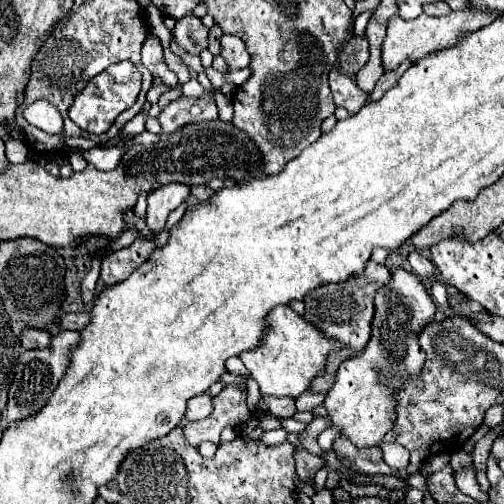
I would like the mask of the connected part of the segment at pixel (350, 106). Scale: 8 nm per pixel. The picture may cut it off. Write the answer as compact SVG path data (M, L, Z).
M333 68L329 74L329 86L335 106L343 106L351 114L359 112L359 108L367 104L367 94L357 86L355 80L351 80L345 72L339 72L337 68Z

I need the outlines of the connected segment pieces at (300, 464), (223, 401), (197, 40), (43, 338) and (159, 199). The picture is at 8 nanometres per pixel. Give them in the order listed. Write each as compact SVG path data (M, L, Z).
M297 446L295 460L297 460L297 476L301 478L301 482L303 482L303 484L311 486L311 482L315 480L317 470L323 466L323 462L325 462L325 460L323 460L321 456L309 454L303 446Z
M229 384L213 398L213 412L205 420L187 422L183 434L191 446L199 446L203 440L219 444L225 426L243 426L251 418L253 414L247 406L247 390Z
M187 14L177 20L173 28L173 38L189 54L199 54L207 48L207 28L195 14Z
M35 328L23 330L23 348L25 350L47 348L49 340L51 340L51 332L47 332L47 330L35 330Z
M169 184L147 196L147 226L157 236L163 232L167 216L189 198L189 188L185 184Z

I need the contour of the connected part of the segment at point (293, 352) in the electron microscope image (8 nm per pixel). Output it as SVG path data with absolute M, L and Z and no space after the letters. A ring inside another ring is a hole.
M275 306L275 310L271 310L263 322L267 330L261 344L255 350L243 352L239 358L251 376L259 382L261 394L299 398L309 388L311 378L323 374L327 354L339 344L319 334L315 326L305 322L289 306Z

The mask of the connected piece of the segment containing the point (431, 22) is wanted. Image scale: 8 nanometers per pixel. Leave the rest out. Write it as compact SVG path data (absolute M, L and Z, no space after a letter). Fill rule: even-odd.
M461 10L461 12L451 12L447 16L427 16L421 14L415 20L403 20L401 16L391 16L387 24L387 36L381 48L381 62L383 70L395 70L403 60L409 60L411 64L427 58L427 54L435 54L439 50L445 50L447 46L455 46L459 38L467 32L475 32L487 24L491 24L499 14L489 14L489 12L475 12L475 10Z

